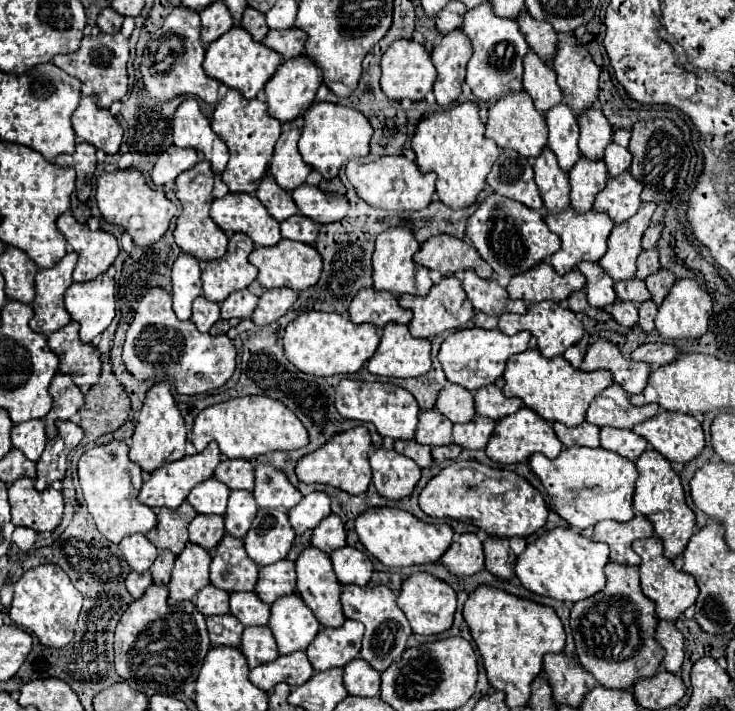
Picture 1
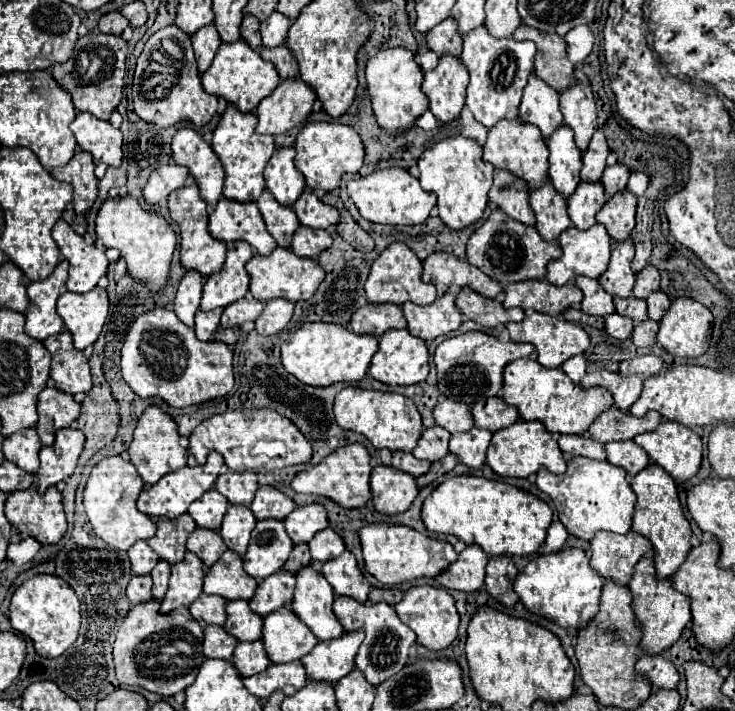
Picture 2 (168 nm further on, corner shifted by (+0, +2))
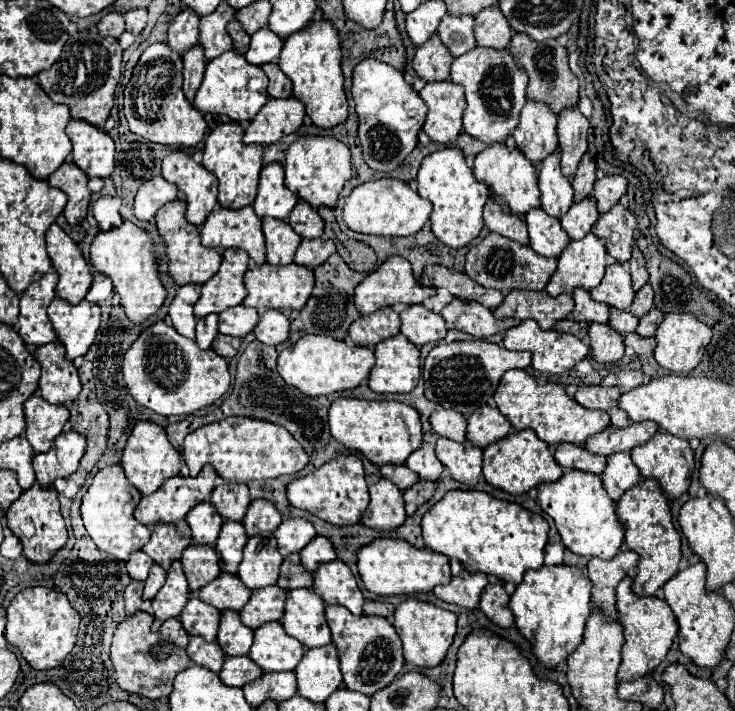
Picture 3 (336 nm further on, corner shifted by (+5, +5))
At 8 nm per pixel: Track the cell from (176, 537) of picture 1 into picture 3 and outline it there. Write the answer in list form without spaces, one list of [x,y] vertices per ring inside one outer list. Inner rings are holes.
[[[185,520],[177,524],[157,522],[153,526],[151,540],[143,546],[143,552],[149,554],[161,568],[169,570],[173,560],[181,558],[183,548],[191,544],[191,528]]]

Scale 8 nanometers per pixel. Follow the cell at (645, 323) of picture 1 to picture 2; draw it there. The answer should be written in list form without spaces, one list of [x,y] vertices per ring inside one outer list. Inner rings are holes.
[[[650,319],[642,321],[632,331],[632,343],[640,349],[648,349],[656,343],[656,333],[658,333],[658,323],[656,321],[650,321]]]

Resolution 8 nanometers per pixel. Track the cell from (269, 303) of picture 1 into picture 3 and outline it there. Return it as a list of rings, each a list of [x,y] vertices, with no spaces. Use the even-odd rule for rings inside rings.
[[[269,308],[269,310],[261,312],[259,324],[255,326],[253,334],[263,344],[273,344],[273,346],[287,340],[287,336],[289,336],[287,314],[283,310],[277,310],[277,308]]]

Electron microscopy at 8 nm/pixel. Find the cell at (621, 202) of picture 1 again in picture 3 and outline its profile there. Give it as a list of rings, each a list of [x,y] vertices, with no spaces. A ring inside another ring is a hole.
[[[617,202],[609,212],[601,214],[593,226],[593,234],[603,240],[607,252],[617,262],[625,262],[631,258],[635,216],[627,208]]]

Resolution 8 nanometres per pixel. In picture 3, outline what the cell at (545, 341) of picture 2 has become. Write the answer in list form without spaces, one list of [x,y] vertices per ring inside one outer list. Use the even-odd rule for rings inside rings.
[[[531,318],[519,322],[513,328],[509,328],[505,332],[503,346],[507,350],[529,350],[533,354],[531,366],[537,372],[543,372],[543,374],[563,374],[565,370],[573,368],[575,362],[583,360],[587,356],[587,352],[589,352],[589,346],[585,346],[577,336],[565,334],[565,332],[557,332],[557,330],[541,330],[539,324],[535,320],[531,320]]]

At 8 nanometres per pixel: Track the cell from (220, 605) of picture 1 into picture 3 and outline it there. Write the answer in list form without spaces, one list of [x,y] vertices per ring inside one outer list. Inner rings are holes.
[[[193,596],[187,606],[183,608],[179,620],[183,622],[185,630],[193,636],[199,634],[205,640],[215,640],[219,628],[219,610],[211,604],[205,604],[197,596]]]

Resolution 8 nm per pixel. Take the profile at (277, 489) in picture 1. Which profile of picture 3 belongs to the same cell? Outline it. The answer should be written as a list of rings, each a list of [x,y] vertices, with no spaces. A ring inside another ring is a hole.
[[[257,498],[249,504],[247,514],[243,518],[245,530],[249,536],[263,534],[263,532],[273,532],[281,524],[281,512],[277,506],[265,498]]]

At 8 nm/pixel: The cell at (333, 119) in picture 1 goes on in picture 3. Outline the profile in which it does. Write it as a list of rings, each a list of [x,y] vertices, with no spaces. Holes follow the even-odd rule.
[[[301,136],[287,150],[285,184],[299,196],[299,200],[305,200],[313,208],[319,208],[321,204],[335,206],[339,192],[343,190],[345,182],[349,182],[349,178],[351,150],[335,136]]]

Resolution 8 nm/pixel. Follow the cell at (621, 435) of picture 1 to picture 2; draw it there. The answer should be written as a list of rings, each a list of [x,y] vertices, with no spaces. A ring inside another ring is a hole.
[[[632,441],[606,443],[606,453],[608,453],[608,461],[624,469],[628,477],[638,475],[650,463],[650,459],[646,457],[646,451],[642,451],[642,447],[634,445]]]

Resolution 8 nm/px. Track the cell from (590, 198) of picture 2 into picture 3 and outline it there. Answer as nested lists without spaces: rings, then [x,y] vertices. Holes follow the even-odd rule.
[[[585,198],[569,208],[569,212],[561,218],[561,226],[565,228],[569,238],[579,240],[591,232],[591,226],[595,224],[597,216],[597,202],[593,202],[593,198]]]

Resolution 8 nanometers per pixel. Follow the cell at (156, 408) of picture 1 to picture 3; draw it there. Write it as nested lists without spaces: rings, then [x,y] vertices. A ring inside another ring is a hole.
[[[139,420],[133,426],[131,436],[127,438],[123,458],[121,458],[121,466],[123,466],[125,474],[127,474],[127,480],[133,486],[137,486],[141,494],[151,494],[163,484],[163,480],[179,474],[181,458],[179,458],[179,452],[169,442],[163,426],[159,426],[155,422],[149,422],[149,420]]]

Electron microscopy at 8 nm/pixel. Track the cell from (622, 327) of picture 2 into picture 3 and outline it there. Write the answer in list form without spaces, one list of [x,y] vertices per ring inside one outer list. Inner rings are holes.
[[[591,324],[589,326],[591,336],[591,352],[597,362],[617,364],[621,356],[625,354],[623,336],[619,336],[617,330],[609,328],[609,324]]]

